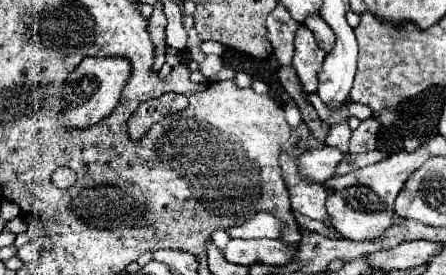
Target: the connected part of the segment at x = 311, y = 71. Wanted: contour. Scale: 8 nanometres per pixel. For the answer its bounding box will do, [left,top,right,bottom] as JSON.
[292,26,324,94]

